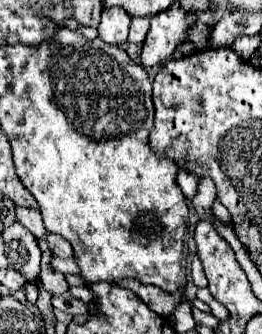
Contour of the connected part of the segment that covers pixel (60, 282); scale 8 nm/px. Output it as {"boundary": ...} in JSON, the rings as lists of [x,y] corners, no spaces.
{"boundary":[[[39,240],[39,248],[41,248],[41,252],[43,252],[43,258],[41,258],[41,274],[39,274],[43,288],[45,288],[51,296],[67,292],[67,290],[69,290],[69,284],[67,284],[65,276],[63,276],[61,272],[55,272],[55,270],[51,268],[51,264],[49,264],[49,260],[51,260],[51,250],[49,250],[49,246],[45,244],[45,240]]]}

